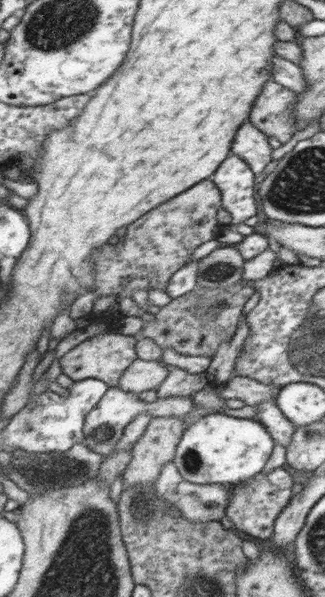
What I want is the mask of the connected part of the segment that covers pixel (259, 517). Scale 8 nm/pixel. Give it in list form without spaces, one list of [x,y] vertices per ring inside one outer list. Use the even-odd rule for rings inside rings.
[[[276,467],[269,473],[257,473],[244,483],[229,486],[229,489],[230,496],[225,508],[227,519],[231,521],[232,527],[257,539],[267,539],[271,535],[273,521],[276,521],[278,515],[292,499],[291,477],[287,471],[280,467]]]

